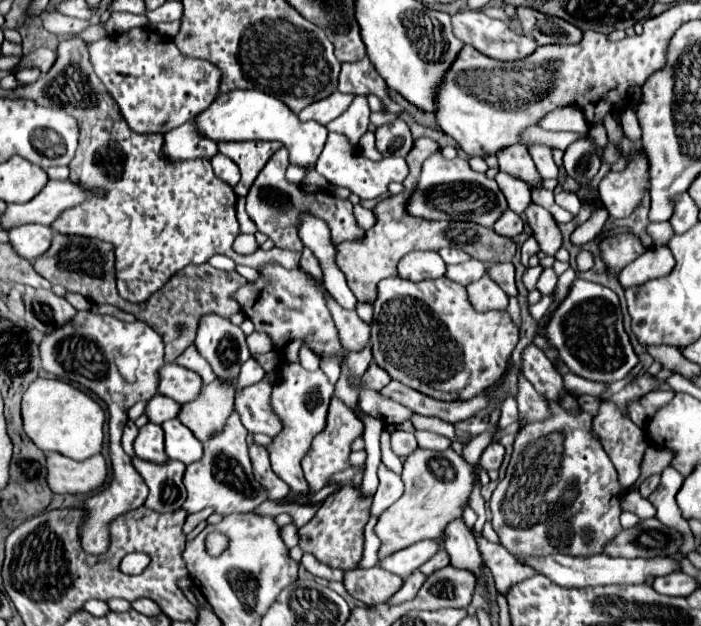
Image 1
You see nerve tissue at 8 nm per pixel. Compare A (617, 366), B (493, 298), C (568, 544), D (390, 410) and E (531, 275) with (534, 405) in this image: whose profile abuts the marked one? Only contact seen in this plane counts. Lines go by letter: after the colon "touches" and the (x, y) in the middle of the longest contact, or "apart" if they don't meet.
A: apart
B: apart
C: touches (540, 419)
D: apart
E: apart

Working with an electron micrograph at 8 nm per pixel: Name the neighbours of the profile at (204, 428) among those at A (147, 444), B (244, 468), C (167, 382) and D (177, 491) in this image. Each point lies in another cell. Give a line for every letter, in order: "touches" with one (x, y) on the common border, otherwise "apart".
A: apart
B: touches (222, 429)
C: touches (195, 398)
D: apart

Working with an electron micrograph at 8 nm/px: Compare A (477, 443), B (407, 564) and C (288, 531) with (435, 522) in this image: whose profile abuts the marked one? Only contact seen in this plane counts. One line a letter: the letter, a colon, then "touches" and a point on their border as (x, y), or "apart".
A: touches (465, 461)
B: touches (407, 546)
C: apart

